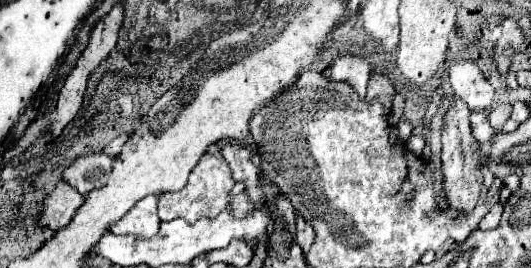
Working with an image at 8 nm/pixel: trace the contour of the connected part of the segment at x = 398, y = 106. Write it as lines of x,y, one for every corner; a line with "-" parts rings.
396,93
394,101
392,101
392,117
390,117
392,125
398,123
398,119
402,117
402,113
404,113
404,97
402,97
402,93

